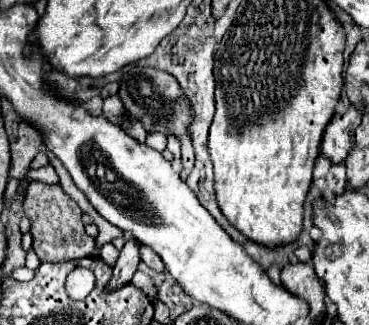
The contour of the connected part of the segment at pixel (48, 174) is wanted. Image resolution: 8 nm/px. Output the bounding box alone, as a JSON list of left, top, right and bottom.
[24,164,59,184]

